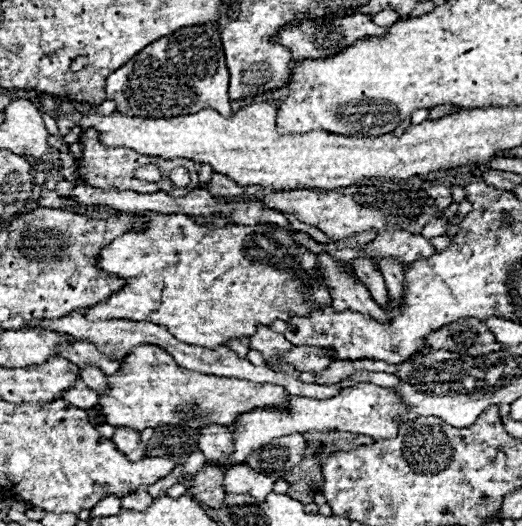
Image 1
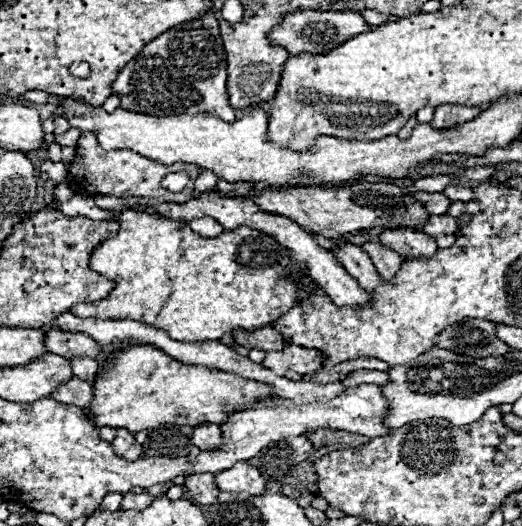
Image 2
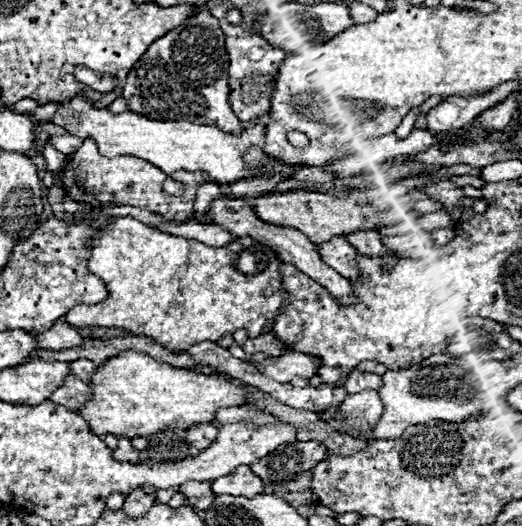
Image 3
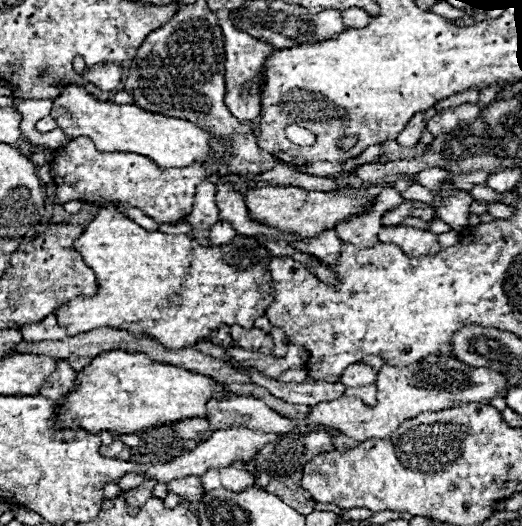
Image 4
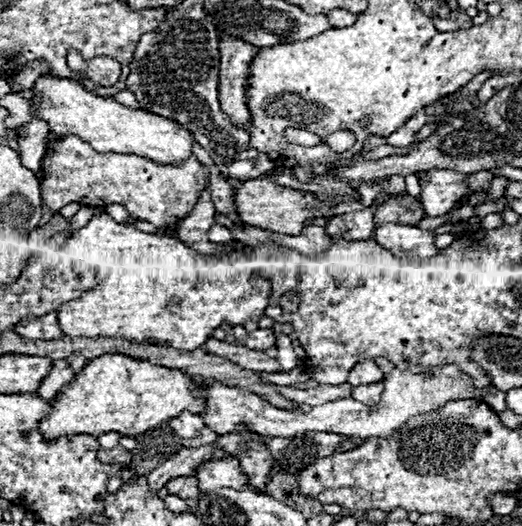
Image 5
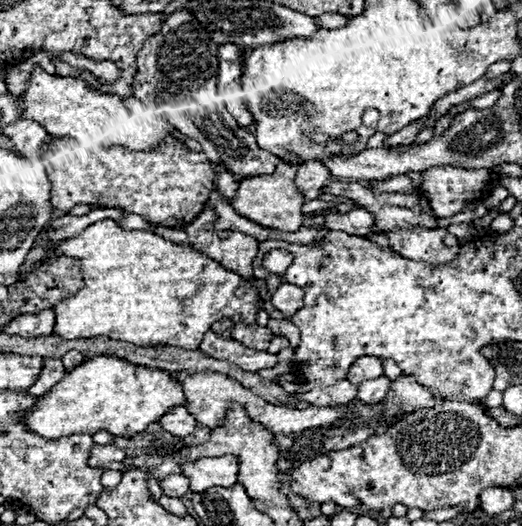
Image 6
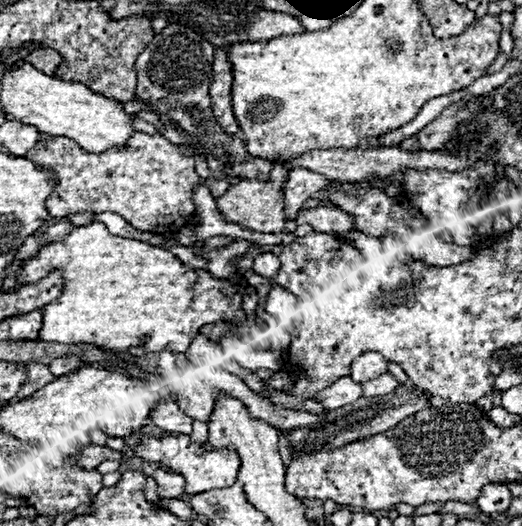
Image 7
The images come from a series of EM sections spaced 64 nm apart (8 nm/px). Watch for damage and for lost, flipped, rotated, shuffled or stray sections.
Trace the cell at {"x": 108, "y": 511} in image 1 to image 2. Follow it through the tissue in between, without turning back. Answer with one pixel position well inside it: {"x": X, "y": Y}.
{"x": 112, "y": 502}

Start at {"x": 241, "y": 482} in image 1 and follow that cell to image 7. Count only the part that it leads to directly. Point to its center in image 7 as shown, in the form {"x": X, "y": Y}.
{"x": 213, "y": 469}

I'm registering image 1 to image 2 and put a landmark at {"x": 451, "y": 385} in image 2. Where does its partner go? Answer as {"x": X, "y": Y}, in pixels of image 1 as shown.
{"x": 451, "y": 385}

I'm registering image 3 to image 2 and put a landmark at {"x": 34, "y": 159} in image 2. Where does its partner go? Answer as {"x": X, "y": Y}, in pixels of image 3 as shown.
{"x": 37, "y": 164}

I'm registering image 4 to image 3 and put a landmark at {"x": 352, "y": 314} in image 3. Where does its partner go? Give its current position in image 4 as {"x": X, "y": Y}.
{"x": 349, "y": 309}

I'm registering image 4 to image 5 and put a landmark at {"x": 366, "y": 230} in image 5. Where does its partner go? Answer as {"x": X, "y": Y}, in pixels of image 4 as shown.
{"x": 371, "y": 230}

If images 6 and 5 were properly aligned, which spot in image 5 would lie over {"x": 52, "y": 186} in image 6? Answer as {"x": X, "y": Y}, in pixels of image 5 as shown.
{"x": 43, "y": 188}

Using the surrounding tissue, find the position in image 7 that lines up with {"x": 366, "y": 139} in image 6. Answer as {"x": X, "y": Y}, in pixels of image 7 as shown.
{"x": 357, "y": 144}

